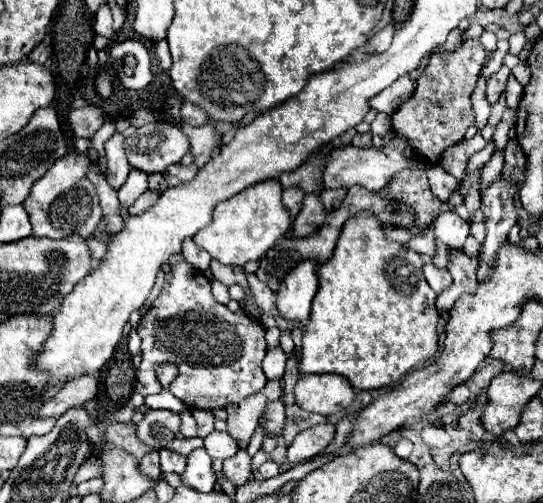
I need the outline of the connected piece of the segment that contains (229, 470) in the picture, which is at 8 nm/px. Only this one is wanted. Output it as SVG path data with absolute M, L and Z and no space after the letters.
M240 449L234 457L224 461L222 473L238 487L242 483L248 481L250 477L250 469L252 469L252 457L246 453L246 449Z

